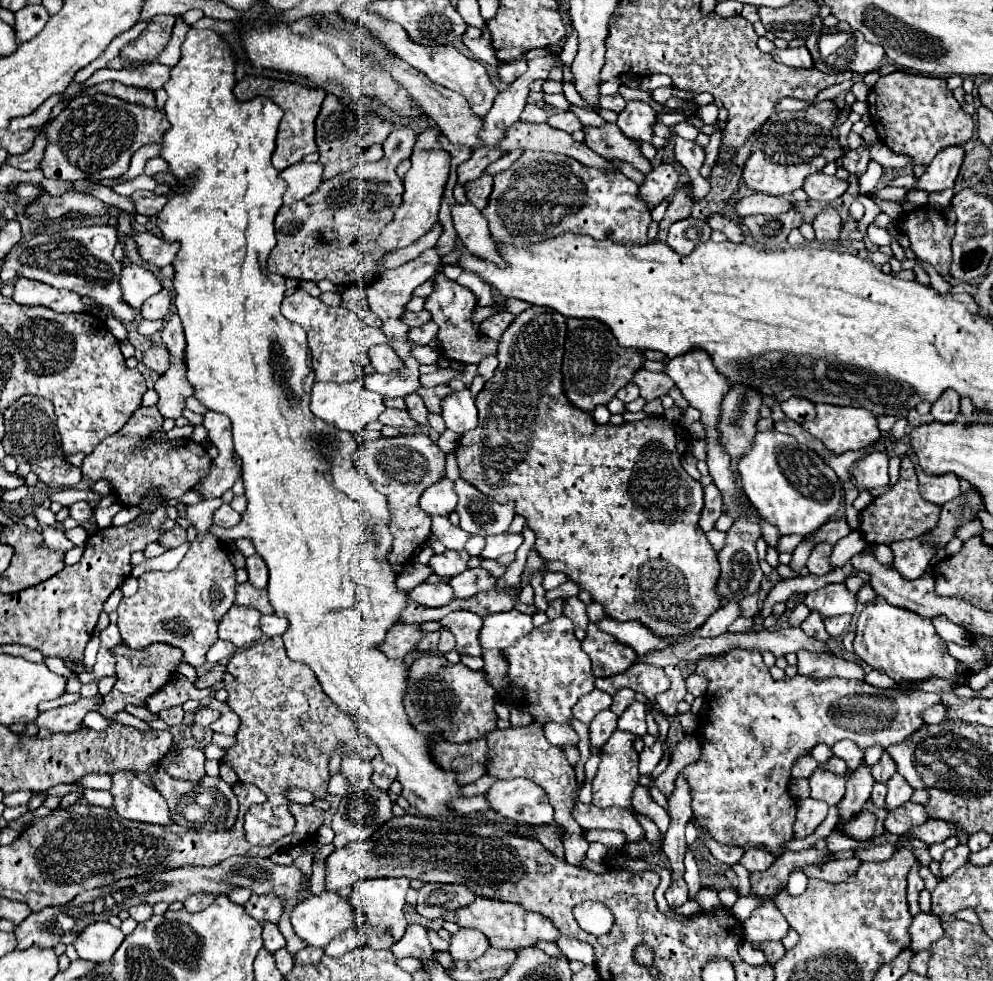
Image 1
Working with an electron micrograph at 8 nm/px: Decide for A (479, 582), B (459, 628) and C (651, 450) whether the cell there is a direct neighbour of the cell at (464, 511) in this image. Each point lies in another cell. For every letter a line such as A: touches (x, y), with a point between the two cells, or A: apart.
A: apart
B: apart
C: touches (487, 494)

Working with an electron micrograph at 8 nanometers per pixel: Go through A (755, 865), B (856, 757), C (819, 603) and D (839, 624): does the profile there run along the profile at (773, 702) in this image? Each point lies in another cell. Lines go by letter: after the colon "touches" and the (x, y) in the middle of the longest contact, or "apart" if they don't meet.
A: touches (761, 849)
B: touches (851, 741)
C: apart
D: apart

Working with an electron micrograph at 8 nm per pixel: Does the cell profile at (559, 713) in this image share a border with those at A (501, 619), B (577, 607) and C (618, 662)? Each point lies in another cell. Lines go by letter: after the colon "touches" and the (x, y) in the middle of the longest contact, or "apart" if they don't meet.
A: touches (520, 639)
B: touches (570, 618)
C: touches (589, 658)

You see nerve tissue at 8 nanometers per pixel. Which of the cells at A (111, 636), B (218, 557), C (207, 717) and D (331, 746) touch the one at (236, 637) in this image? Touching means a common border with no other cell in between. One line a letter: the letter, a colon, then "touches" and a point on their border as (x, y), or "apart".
A: apart
B: touches (221, 620)
C: apart
D: touches (251, 644)

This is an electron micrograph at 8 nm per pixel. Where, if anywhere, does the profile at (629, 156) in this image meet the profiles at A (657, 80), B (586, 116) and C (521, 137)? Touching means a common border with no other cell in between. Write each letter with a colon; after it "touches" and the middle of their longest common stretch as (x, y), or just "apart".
A: apart
B: touches (596, 127)
C: touches (597, 152)

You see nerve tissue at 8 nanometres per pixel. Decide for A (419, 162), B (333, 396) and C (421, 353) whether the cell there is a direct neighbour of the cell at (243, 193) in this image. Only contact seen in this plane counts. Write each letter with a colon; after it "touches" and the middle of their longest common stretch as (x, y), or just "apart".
A: apart
B: touches (321, 417)
C: apart

